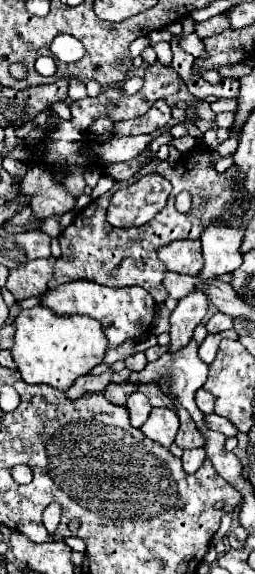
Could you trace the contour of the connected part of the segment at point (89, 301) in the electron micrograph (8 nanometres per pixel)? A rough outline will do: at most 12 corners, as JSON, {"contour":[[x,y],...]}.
{"contour":[[63,283],[41,303],[97,319],[107,349],[147,337],[155,299],[141,287]]}

